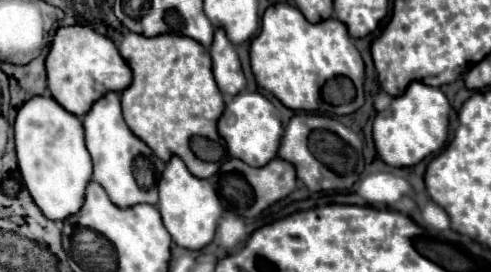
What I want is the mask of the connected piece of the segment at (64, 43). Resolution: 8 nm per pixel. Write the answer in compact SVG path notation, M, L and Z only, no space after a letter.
M84 25L60 27L56 31L50 53L46 57L46 71L48 91L58 105L62 105L76 117L84 117L92 109L92 105L108 91L122 93L130 85L130 67L122 63L116 45L108 37Z

